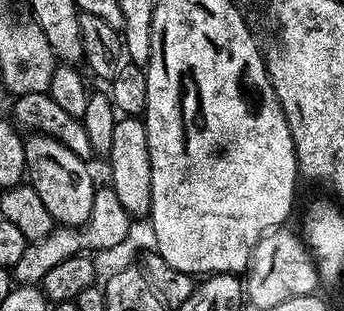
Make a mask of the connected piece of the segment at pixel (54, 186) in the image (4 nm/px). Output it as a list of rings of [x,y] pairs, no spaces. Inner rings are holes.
[[[36,133],[25,138],[26,172],[29,184],[33,185],[36,195],[52,215],[52,219],[62,227],[85,225],[90,219],[92,203],[96,192],[94,177],[90,174],[90,165],[72,155],[64,143],[47,133]]]

